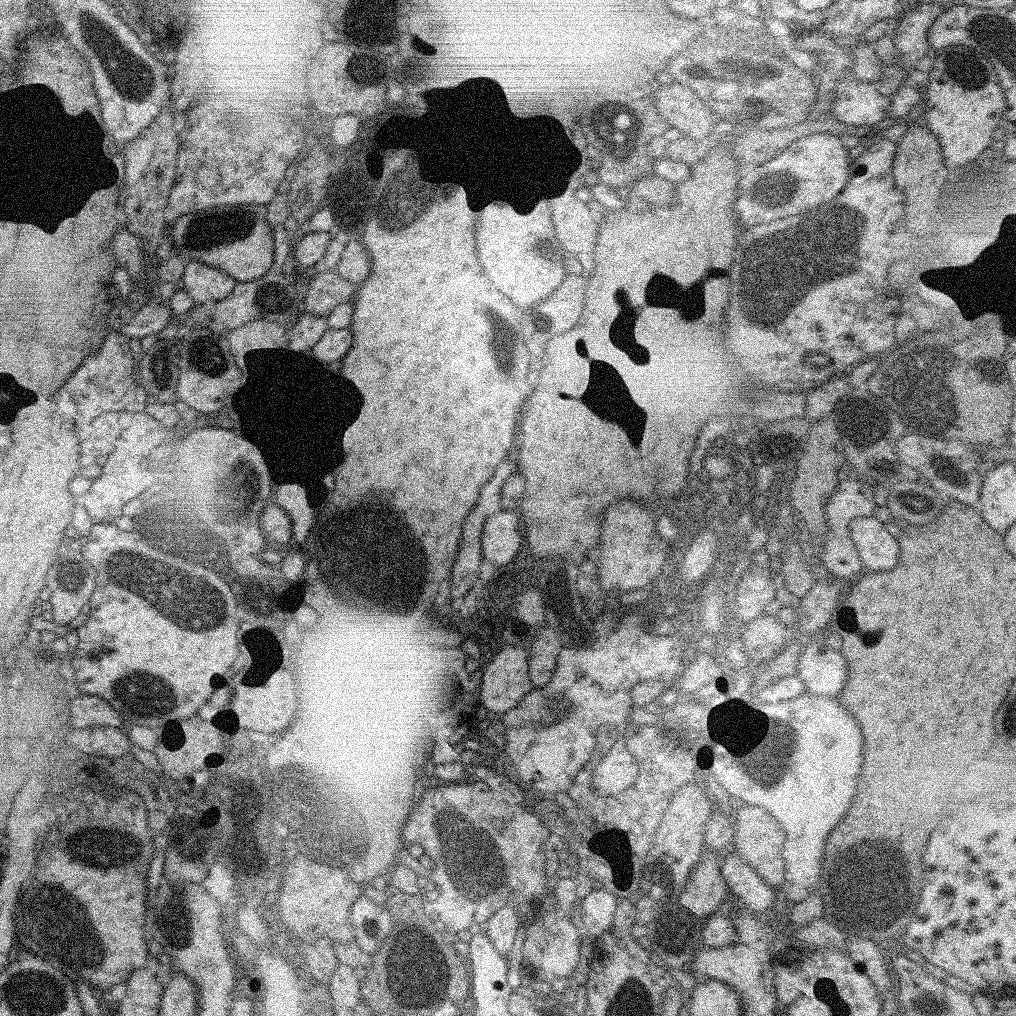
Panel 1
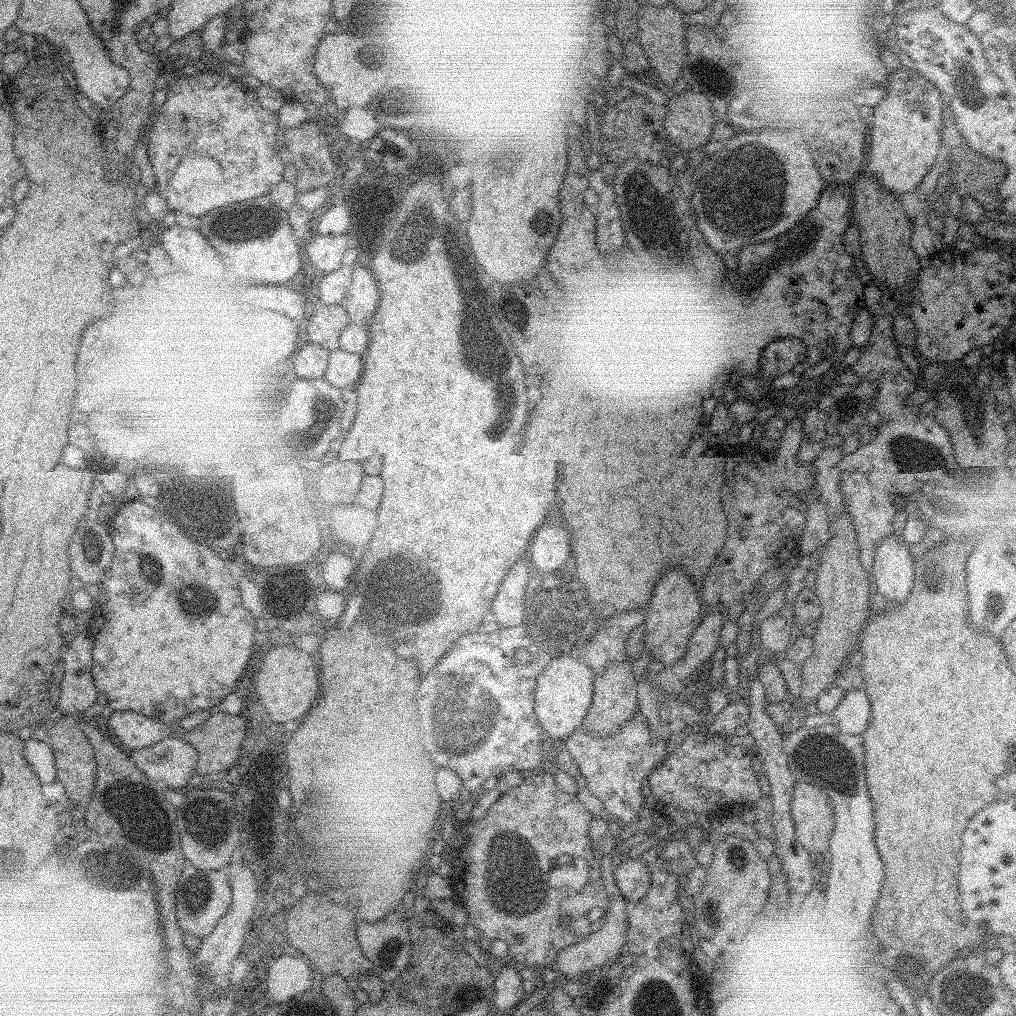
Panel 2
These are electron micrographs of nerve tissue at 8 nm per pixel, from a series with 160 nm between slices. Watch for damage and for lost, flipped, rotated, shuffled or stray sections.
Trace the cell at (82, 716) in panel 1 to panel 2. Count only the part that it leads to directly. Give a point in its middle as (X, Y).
(133, 730)

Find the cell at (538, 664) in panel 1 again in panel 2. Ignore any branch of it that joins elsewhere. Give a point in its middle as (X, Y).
(615, 693)

